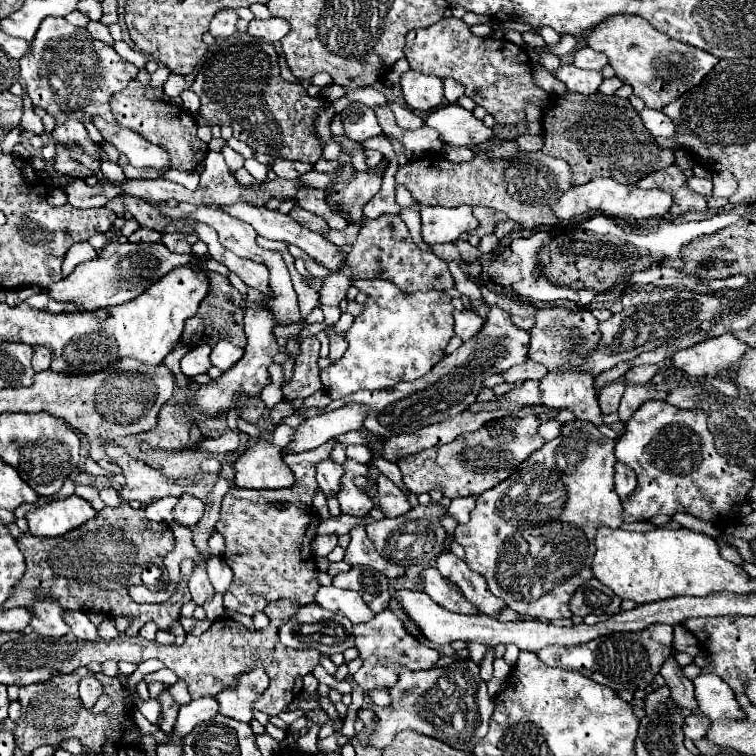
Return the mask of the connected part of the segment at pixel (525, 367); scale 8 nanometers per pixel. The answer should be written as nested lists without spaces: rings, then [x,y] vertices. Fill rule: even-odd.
[[[525,361],[521,365],[515,365],[513,369],[507,369],[507,373],[499,373],[505,383],[515,383],[515,381],[523,381],[523,379],[541,379],[545,377],[545,369],[541,363],[535,361]]]

